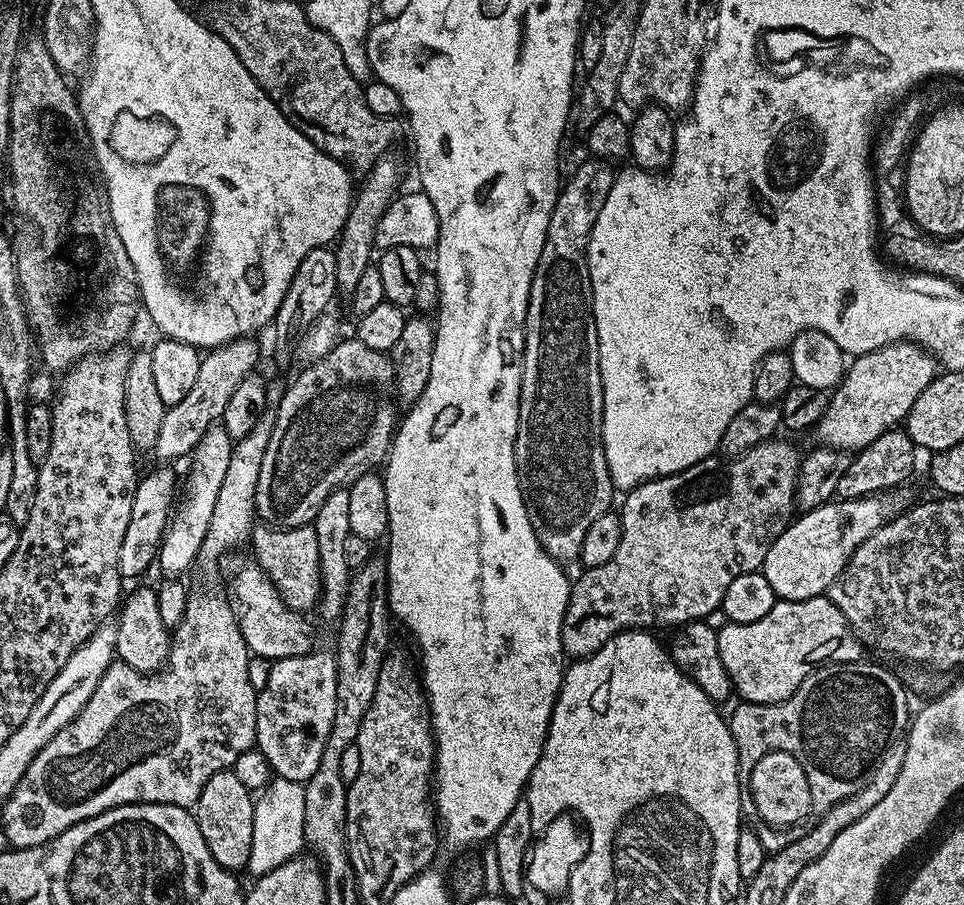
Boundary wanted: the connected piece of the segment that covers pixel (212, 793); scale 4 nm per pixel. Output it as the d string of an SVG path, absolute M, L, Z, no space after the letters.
M232 770L214 774L194 805L194 823L200 831L200 838L206 842L208 854L225 872L233 874L247 869L250 860L250 842L254 835L254 796Z

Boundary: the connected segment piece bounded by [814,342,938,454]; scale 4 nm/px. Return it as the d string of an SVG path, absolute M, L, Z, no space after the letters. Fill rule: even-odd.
M911 342L887 344L855 357L847 365L844 379L831 393L826 414L816 423L814 435L820 439L817 441L825 448L838 448L849 454L870 446L874 438L895 429L899 420L900 423L907 421L908 411L918 402L918 394L922 394L937 375L936 357Z

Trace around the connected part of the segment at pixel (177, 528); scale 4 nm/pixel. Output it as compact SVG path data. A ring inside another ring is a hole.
M215 424L208 428L190 453L190 476L186 486L186 494L173 513L171 522L165 529L164 540L157 553L157 565L163 579L179 579L184 572L199 559L202 542L209 530L210 519L213 518L215 501L222 490L223 479L226 478L230 464L230 454L234 441L229 437L223 425Z

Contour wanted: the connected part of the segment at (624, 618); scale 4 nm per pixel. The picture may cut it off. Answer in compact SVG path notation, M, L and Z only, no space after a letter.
M781 438L767 440L765 444L754 446L735 458L709 458L690 466L681 472L675 472L669 476L657 476L655 480L647 480L645 484L638 485L631 489L624 500L624 505L618 508L620 521L622 522L622 538L618 538L618 550L614 550L614 558L597 568L584 568L581 576L575 577L572 584L570 602L566 606L566 614L562 622L562 646L569 657L579 658L589 656L598 651L610 637L618 635L619 632L629 630L652 630L664 628L667 624L671 626L683 626L692 620L703 620L704 616L710 614L715 608L721 607L724 602L726 590L730 582L738 578L738 574L755 572L763 569L766 550L774 546L774 542L785 532L788 525L794 519L796 506L796 479L800 470L801 453L796 453L792 444L787 444Z

